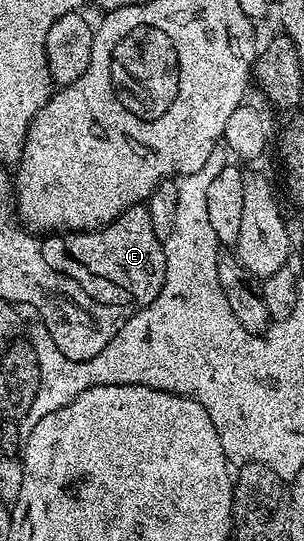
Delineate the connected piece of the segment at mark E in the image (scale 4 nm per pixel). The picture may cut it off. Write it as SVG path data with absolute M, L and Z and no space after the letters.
M147 206L127 207L113 223L95 232L94 237L65 237L60 233L47 236L47 246L52 246L50 257L57 270L67 275L78 301L92 307L92 299L110 301L116 305L141 303L144 307L158 297L166 277L166 257L161 239L154 237Z

